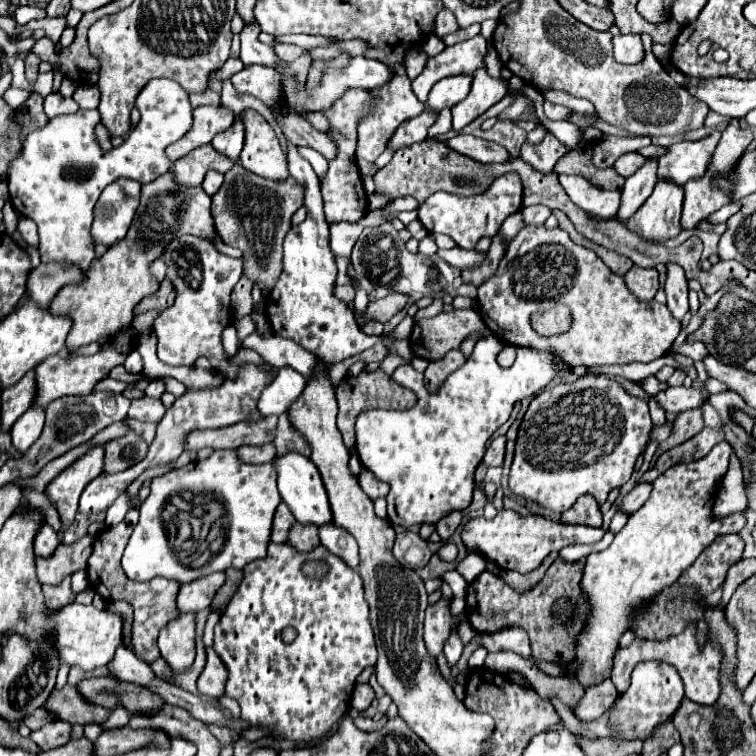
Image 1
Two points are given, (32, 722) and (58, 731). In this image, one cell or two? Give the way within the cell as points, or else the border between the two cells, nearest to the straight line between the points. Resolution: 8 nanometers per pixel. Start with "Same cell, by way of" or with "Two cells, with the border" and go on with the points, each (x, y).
Two cells, with the border (32, 731), (39, 730), (40, 728), (43, 728), (46, 724), (56, 722), (57, 719)

